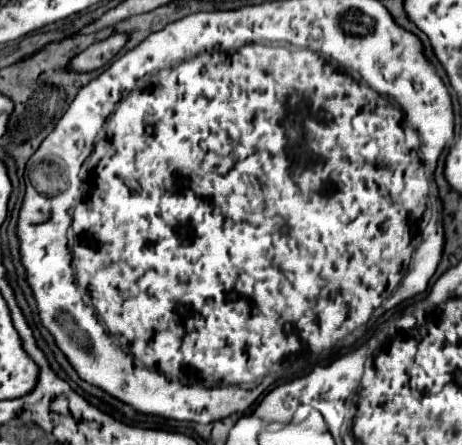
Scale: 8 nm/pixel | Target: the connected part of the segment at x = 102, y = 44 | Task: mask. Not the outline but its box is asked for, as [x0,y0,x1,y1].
[71,33,129,71]

